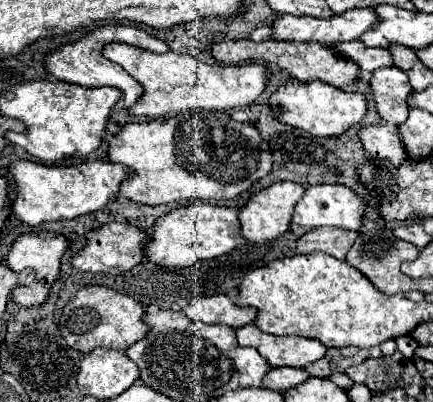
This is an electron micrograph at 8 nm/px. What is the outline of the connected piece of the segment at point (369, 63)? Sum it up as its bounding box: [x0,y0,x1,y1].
[335,40,393,72]

